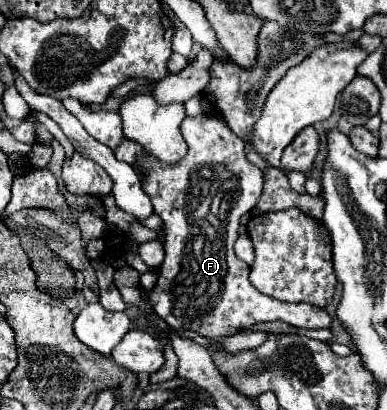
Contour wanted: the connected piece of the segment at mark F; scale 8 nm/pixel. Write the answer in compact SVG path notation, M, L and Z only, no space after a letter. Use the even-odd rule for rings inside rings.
M210 115L188 117L182 123L182 135L188 143L188 155L178 165L166 165L146 155L138 143L130 139L124 139L114 151L116 159L126 163L138 161L144 167L140 175L142 189L150 195L156 215L160 215L166 225L166 259L156 267L160 277L150 291L154 311L174 329L188 329L212 339L208 349L214 353L226 353L218 339L238 335L264 321L286 321L306 329L328 329L332 319L324 309L310 303L286 303L258 293L248 279L250 267L234 253L240 217L254 209L262 195L264 181L262 171L246 159L244 141ZM206 215L212 215L212 219L204 219Z

